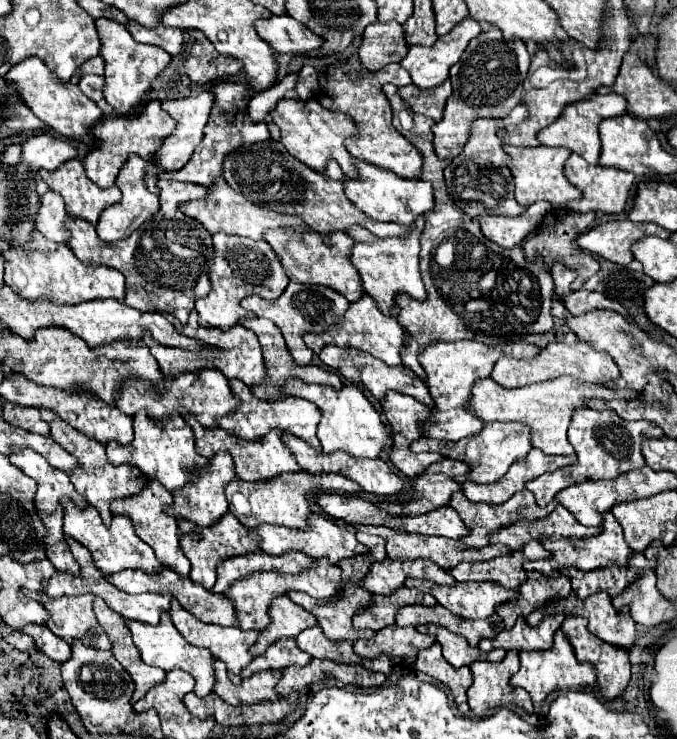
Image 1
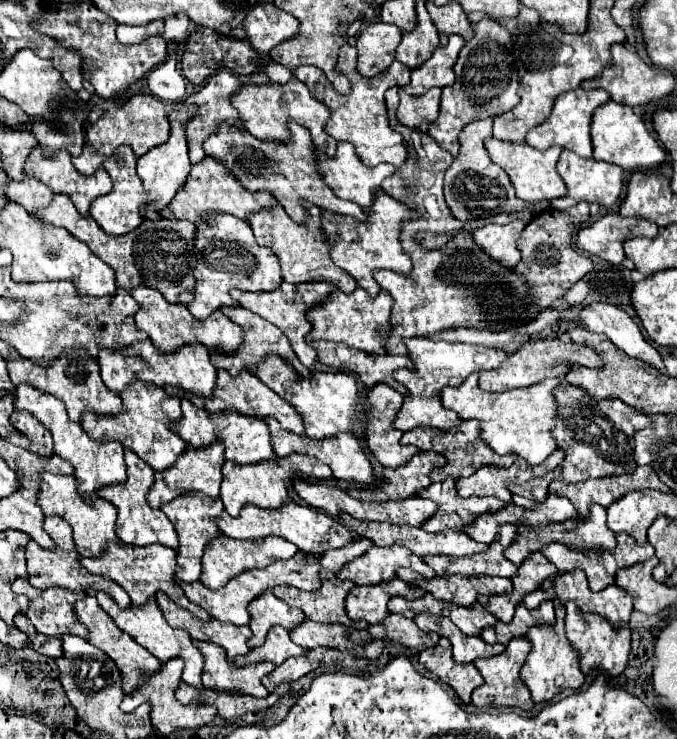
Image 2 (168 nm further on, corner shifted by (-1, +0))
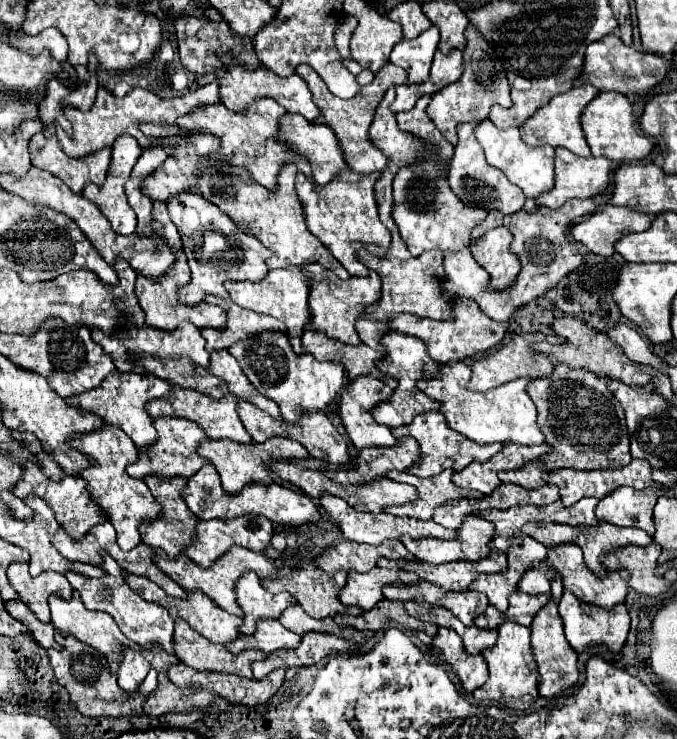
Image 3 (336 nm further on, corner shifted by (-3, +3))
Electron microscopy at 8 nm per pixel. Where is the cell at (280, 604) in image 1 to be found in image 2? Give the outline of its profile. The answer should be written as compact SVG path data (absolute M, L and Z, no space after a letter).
M265 591L263 595L259 595L255 601L251 601L249 605L249 613L251 613L251 631L253 637L247 641L251 649L259 647L259 643L263 643L263 639L267 637L267 631L275 625L285 627L287 631L293 631L299 623L303 623L307 617L303 615L303 611L299 611L297 607L289 607L285 601L277 599L273 595L273 591Z

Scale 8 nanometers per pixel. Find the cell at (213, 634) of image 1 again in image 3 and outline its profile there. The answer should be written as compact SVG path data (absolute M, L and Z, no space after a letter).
M123 572L123 576L125 576L125 582L127 582L137 594L141 594L141 596L143 596L145 600L149 600L149 602L155 602L155 604L163 606L171 616L183 618L193 630L197 630L197 632L199 632L201 636L205 636L207 640L211 640L211 642L215 642L215 644L225 644L225 642L237 638L239 626L241 626L241 618L239 618L239 616L233 616L233 614L229 614L229 612L225 612L223 608L219 608L219 606L217 606L207 594L203 594L201 590L187 592L187 598L173 598L173 596L165 594L163 588L159 588L157 584L153 584L151 580L147 580L145 576L141 578L141 576L137 576L137 574L127 574L127 572Z

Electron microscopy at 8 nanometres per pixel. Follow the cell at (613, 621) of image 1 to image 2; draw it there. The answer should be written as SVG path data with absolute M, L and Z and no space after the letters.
M573 571L573 573L559 573L557 577L553 579L547 579L537 591L533 591L531 595L527 595L523 599L523 605L533 611L537 609L543 601L547 601L549 597L555 597L559 599L561 603L567 603L567 601L573 601L583 613L597 613L601 617L605 617L613 627L625 627L629 623L629 617L631 617L631 611L633 611L633 599L617 585L609 585L607 589L599 591L599 593L593 593L589 587L587 587L587 577L583 571Z

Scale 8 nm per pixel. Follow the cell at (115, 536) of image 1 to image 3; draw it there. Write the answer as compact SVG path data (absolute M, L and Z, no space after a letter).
M29 462L29 464L25 464L25 472L21 474L21 480L17 482L17 488L13 488L13 492L19 498L25 498L29 494L43 498L49 504L49 508L55 512L57 522L75 540L83 538L91 526L105 522L105 516L101 516L97 502L93 502L91 496L89 496L89 492L85 490L85 480L79 478L79 476L67 476L61 482L53 482L47 476L41 474L41 470L39 470L39 466L35 462Z

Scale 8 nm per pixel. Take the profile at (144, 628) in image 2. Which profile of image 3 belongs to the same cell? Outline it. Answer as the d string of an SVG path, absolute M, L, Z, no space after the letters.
M101 552L101 568L105 570L105 576L101 578L85 578L81 574L75 572L65 572L65 578L69 580L69 584L73 586L73 590L77 590L81 594L81 600L85 604L87 610L101 610L107 612L115 618L115 622L119 624L121 632L133 640L135 644L141 644L145 648L159 644L165 652L173 652L173 618L169 616L169 612L165 608L159 608L153 602L143 600L139 594L135 594L127 582L121 576L121 568L119 564L105 552Z

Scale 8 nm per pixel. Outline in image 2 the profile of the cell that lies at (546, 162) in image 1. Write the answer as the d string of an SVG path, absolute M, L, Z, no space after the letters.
M493 137L485 141L485 147L487 147L493 163L501 165L507 171L511 183L515 185L515 191L517 191L519 199L523 199L527 203L533 203L533 201L541 201L541 199L553 201L557 197L567 195L565 183L557 173L557 161L559 161L559 155L563 151L561 147L551 147L547 151L537 151L527 143L509 143L509 141L493 139Z

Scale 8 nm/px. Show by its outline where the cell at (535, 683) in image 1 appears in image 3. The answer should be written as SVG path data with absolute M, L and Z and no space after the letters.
M555 574L551 580L551 600L537 612L537 616L531 622L531 648L533 648L533 658L537 664L537 672L541 676L541 684L539 684L539 694L543 698L553 698L559 692L571 688L577 678L577 652L573 652L573 648L569 648L569 642L565 640L563 634L563 620L557 612L557 604L561 600L563 594L563 584L561 584L561 576Z

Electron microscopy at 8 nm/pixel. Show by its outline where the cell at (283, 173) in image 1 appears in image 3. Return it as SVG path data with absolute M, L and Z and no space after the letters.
M261 98L261 100L257 100L257 104L253 104L253 108L245 110L245 112L233 112L233 110L225 108L223 104L209 104L209 108L195 108L193 112L181 116L177 120L177 126L183 130L193 130L193 132L209 130L211 134L219 136L221 148L209 156L217 156L219 160L227 160L227 164L231 164L231 166L245 168L255 182L273 190L277 186L277 174L287 162L293 162L307 178L313 178L309 162L303 160L301 156L295 156L293 152L285 150L285 146L275 140L277 128L279 128L279 118L283 114L285 114L285 108L281 108L275 100Z

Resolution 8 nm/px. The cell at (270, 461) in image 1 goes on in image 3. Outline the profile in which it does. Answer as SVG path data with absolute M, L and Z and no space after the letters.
M171 386L171 396L167 398L157 398L157 400L151 400L147 404L147 412L149 416L153 418L159 418L159 416L179 416L179 418L187 418L191 422L195 422L205 434L207 438L213 438L213 440L221 440L221 438L229 438L229 440L235 440L235 442L241 442L241 444L251 444L253 438L249 436L249 432L245 430L243 422L239 420L237 416L237 396L233 394L225 394L221 400L213 400L211 396L205 396L197 390L191 390L191 388L181 388L181 386Z

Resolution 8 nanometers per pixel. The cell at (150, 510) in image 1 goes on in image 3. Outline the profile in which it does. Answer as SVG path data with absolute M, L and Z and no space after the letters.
M103 424L97 432L73 434L73 436L69 436L67 442L71 448L75 448L77 452L81 452L89 458L91 466L81 470L79 478L83 478L87 482L87 490L95 498L95 502L101 508L105 508L109 522L117 530L119 548L129 552L133 546L137 546L141 542L141 536L137 530L139 524L145 520L149 522L161 514L161 506L153 498L147 484L143 480L129 478L129 474L125 472L125 466L137 460L137 448L135 448L133 440L129 440L129 436L125 436L125 432L121 432L119 428Z

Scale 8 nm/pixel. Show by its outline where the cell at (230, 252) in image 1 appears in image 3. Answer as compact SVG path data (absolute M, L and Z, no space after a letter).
M185 192L181 196L175 196L167 204L167 212L177 226L183 242L183 250L189 260L191 280L187 286L181 286L177 290L181 304L199 304L207 294L215 294L221 298L227 298L229 294L223 288L225 280L251 280L257 282L267 276L269 266L267 258L271 256L255 236L243 234L233 220L229 220L227 214L223 214L215 204L203 200L203 196Z

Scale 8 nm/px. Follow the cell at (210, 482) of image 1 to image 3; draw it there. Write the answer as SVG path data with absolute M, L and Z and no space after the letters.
M153 418L153 426L157 428L157 440L149 448L139 448L137 462L129 464L127 468L129 476L133 478L145 478L147 474L159 474L165 478L193 476L199 468L209 464L195 450L207 438L197 424L191 424L191 420L185 418Z

